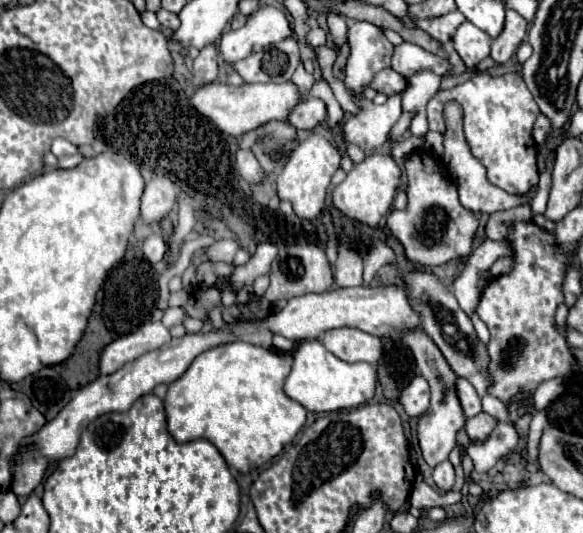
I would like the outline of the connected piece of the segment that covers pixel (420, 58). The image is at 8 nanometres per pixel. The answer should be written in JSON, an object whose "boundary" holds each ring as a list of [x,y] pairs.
{"boundary":[[[403,42],[403,44],[395,46],[395,54],[391,58],[391,68],[405,78],[411,78],[413,74],[423,72],[423,70],[443,76],[449,70],[449,62],[411,42]]]}

